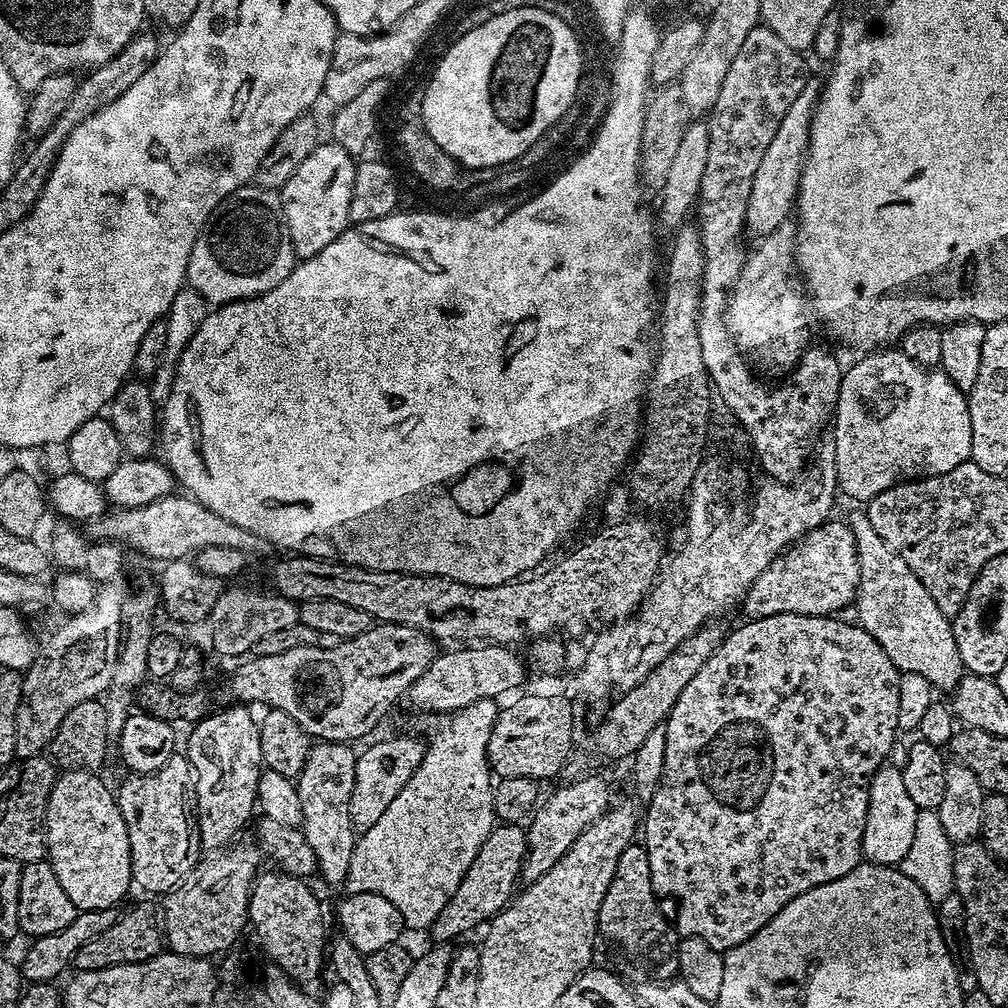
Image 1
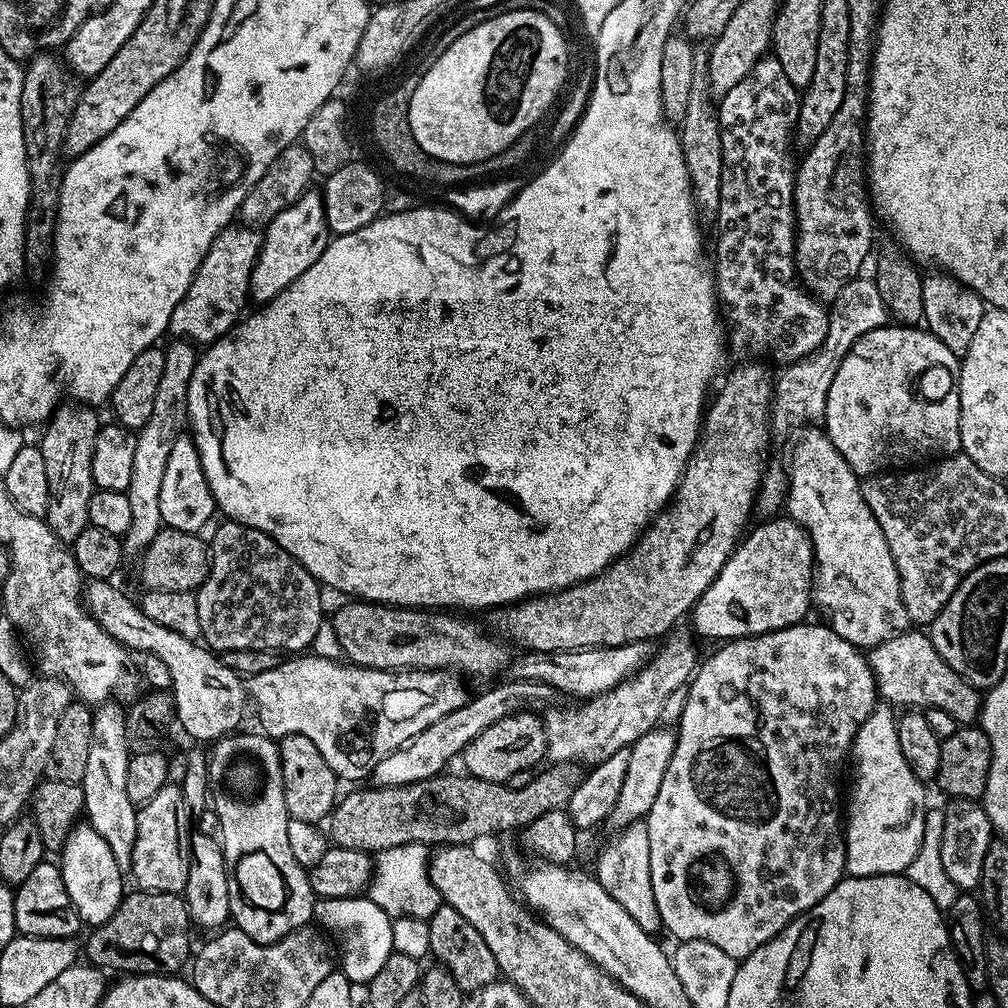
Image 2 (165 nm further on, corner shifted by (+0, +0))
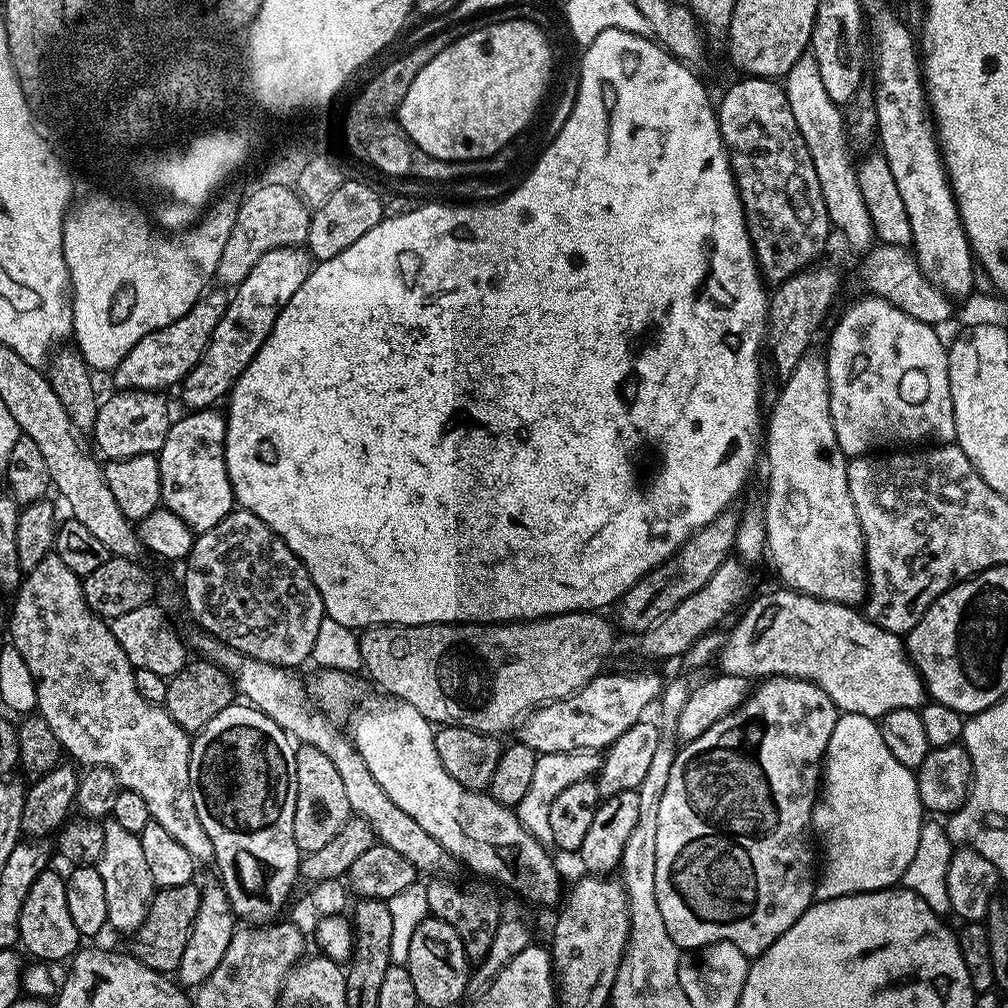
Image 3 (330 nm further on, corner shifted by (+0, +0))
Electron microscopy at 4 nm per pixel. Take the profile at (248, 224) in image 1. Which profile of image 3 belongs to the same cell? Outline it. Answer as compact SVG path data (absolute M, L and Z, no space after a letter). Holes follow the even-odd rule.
M205 291L200 301L186 314L173 318L169 324L164 324L156 332L146 334L142 342L138 342L122 358L122 362L114 369L117 389L141 388L147 392L168 390L168 387L179 385L187 376L188 371L202 358L210 338L214 334L214 326L222 318L230 296L227 291Z

